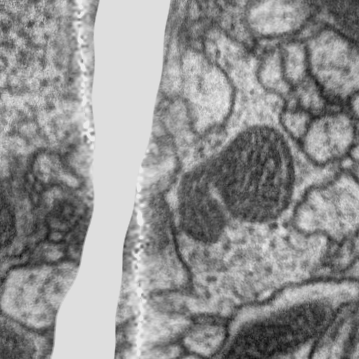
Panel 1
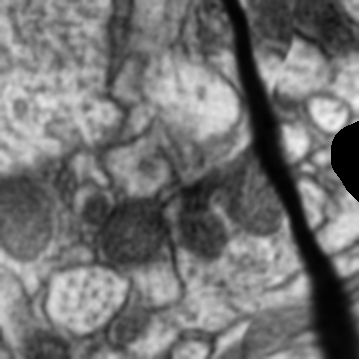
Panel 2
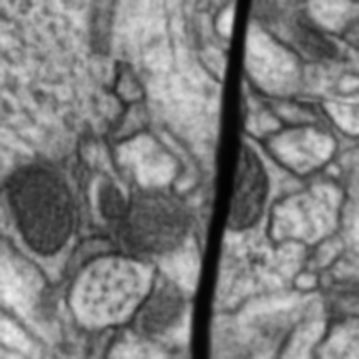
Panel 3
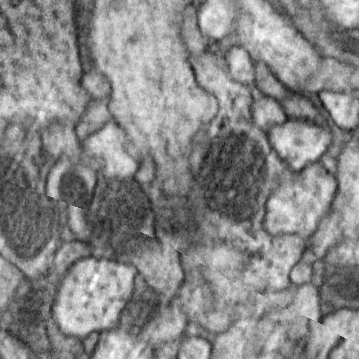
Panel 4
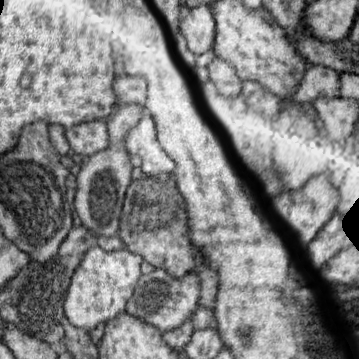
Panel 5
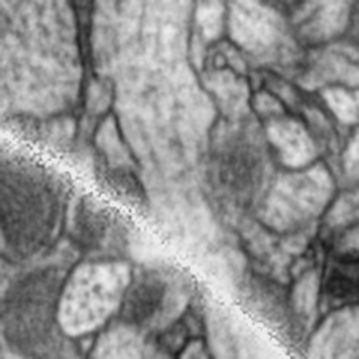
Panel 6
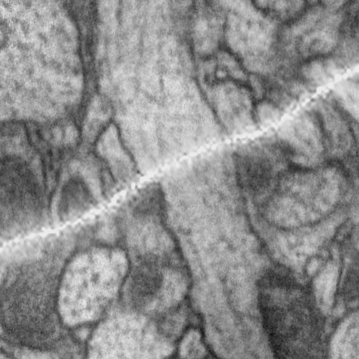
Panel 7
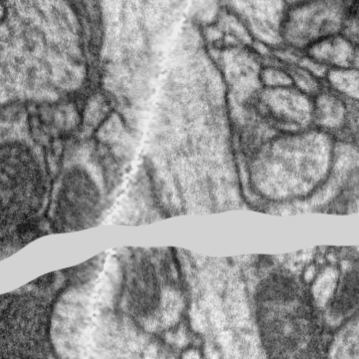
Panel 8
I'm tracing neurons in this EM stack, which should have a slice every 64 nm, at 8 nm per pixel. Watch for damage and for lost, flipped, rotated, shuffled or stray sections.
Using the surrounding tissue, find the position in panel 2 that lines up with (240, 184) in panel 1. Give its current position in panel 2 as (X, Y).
(245, 197)

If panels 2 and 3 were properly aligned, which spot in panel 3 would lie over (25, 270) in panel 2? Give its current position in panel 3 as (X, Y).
(47, 263)

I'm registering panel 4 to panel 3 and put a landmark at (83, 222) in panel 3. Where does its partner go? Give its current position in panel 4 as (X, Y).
(64, 226)

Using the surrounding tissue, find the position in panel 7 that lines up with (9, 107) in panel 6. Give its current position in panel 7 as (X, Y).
(12, 116)

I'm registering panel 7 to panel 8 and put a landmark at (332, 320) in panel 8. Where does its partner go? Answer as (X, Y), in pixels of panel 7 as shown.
(335, 311)

